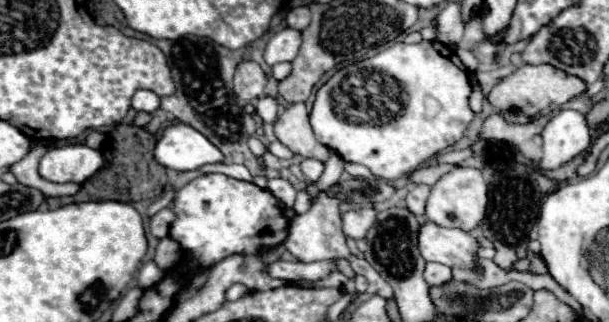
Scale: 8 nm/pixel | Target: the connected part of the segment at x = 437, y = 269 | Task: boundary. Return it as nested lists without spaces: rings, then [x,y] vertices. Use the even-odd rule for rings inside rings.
[[[427,263],[423,277],[427,279],[427,283],[429,283],[431,287],[441,287],[441,285],[451,283],[453,273],[451,273],[451,269],[449,269],[447,265],[441,265],[441,263]]]

